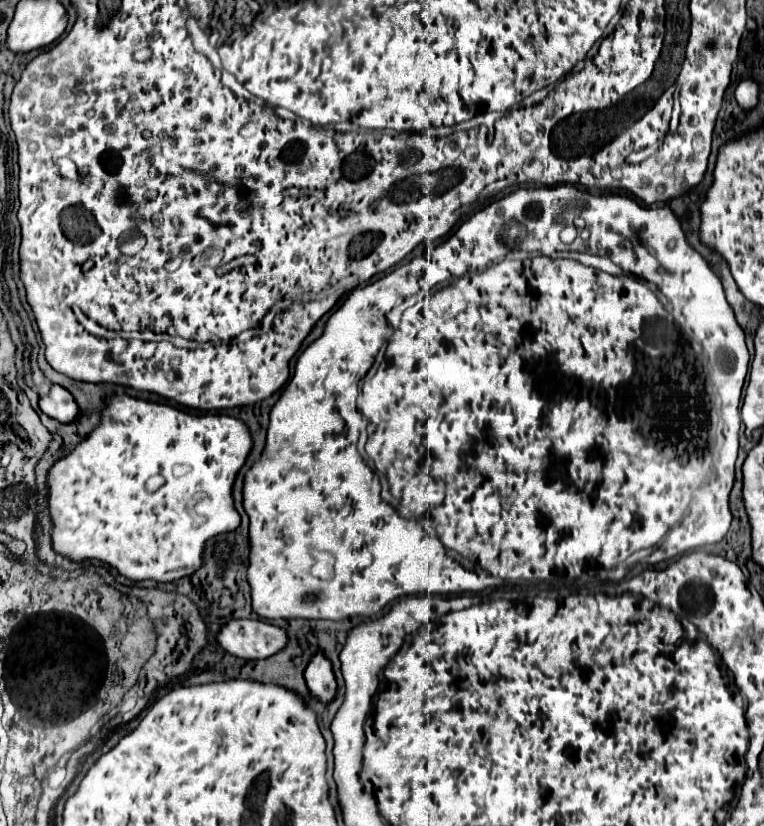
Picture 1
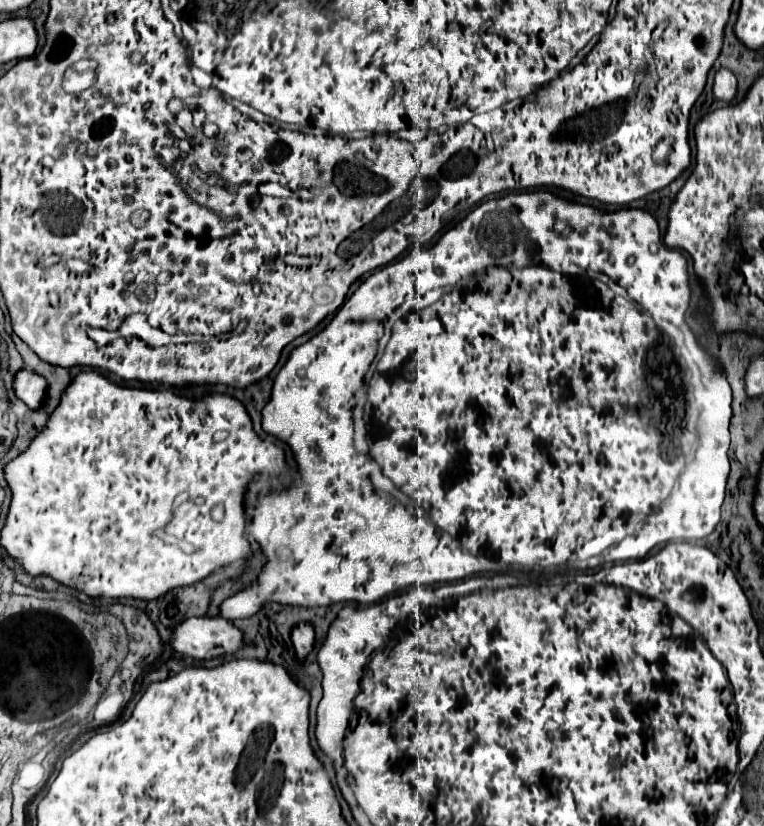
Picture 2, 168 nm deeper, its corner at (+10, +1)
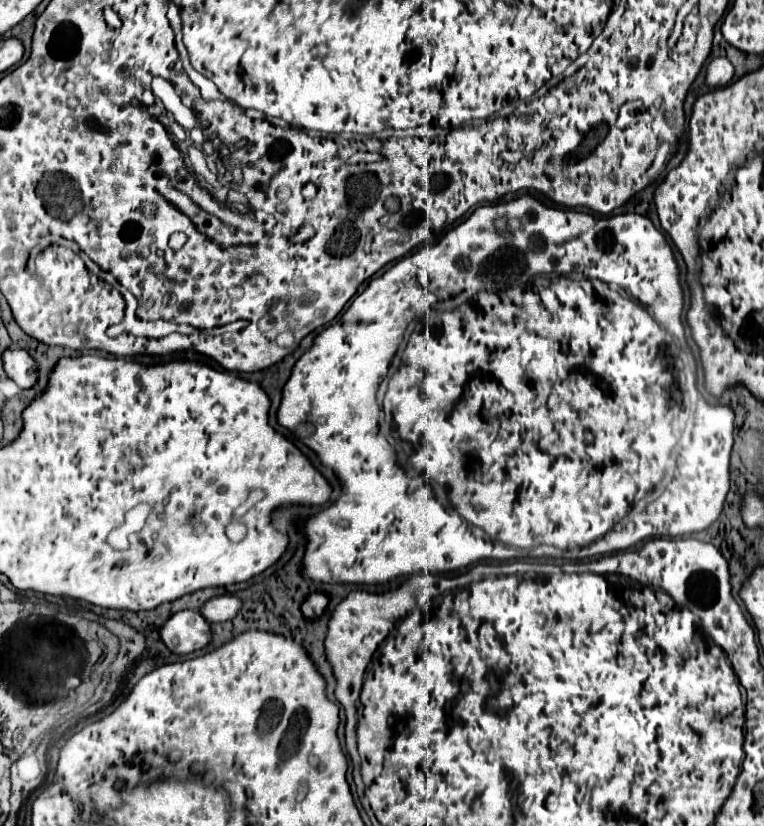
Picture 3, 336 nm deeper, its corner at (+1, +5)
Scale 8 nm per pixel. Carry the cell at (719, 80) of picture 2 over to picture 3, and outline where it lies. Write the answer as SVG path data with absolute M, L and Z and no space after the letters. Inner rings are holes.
M725 57L711 59L705 69L705 83L709 87L725 87L733 79L733 65Z

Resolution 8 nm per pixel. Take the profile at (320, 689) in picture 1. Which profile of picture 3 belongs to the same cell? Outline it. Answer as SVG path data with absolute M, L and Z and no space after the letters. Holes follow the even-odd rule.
M311 593L311 595L303 601L301 611L303 611L303 615L305 615L307 619L317 619L317 617L325 611L327 603L329 603L329 597L327 597L325 593Z

